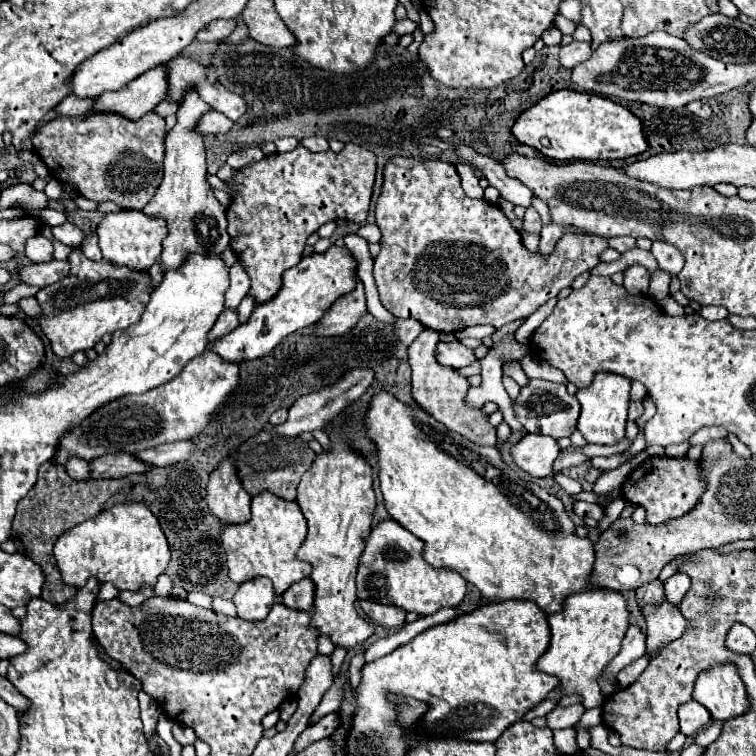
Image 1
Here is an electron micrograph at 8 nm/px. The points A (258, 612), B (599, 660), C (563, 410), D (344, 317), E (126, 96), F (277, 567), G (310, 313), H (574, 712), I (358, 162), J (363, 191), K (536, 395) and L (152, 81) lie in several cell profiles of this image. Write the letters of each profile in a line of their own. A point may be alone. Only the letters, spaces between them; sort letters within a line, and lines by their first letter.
A
B
C K
D
E L
F
G
H
I J

